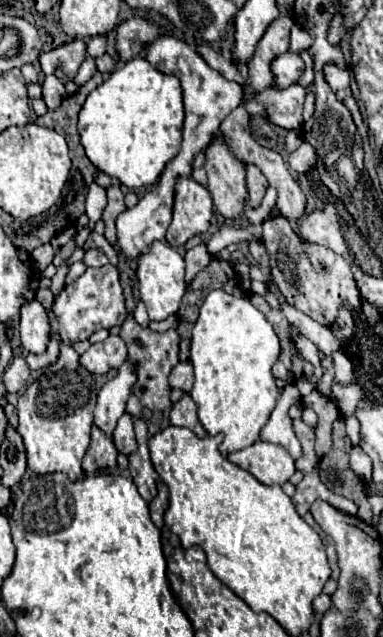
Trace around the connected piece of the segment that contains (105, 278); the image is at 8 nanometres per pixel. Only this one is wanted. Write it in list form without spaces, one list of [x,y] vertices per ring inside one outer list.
[[[106,264],[102,268],[88,268],[80,278],[76,278],[70,286],[66,286],[56,298],[52,312],[58,320],[58,332],[64,344],[82,342],[88,340],[96,330],[100,328],[112,328],[122,326],[126,320],[126,306],[124,306],[124,294],[118,280],[118,270],[112,264]]]

